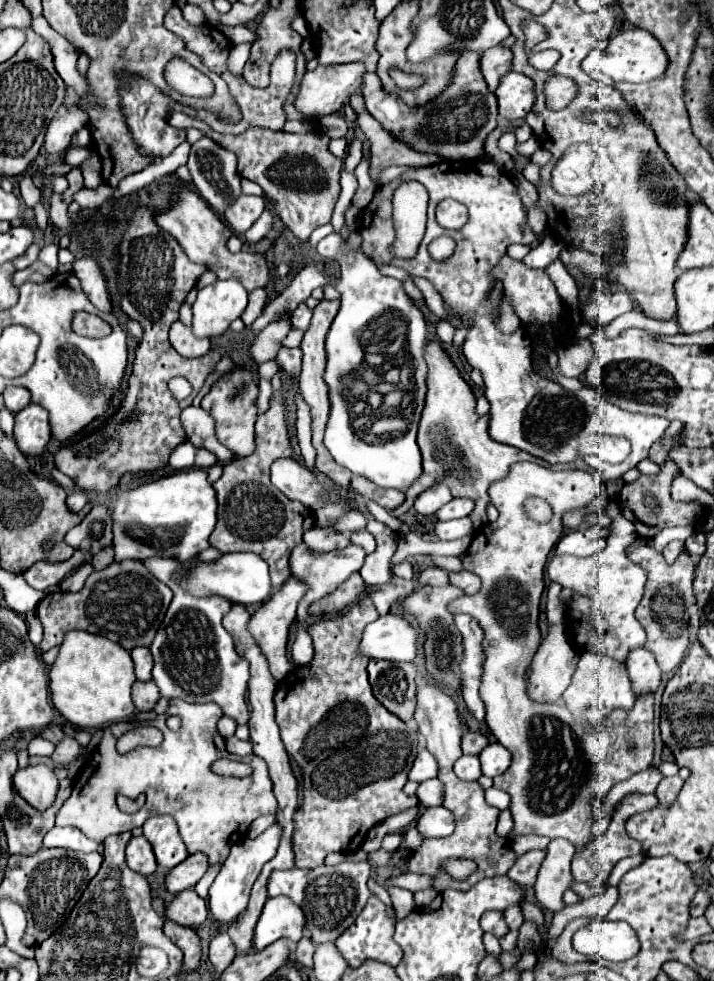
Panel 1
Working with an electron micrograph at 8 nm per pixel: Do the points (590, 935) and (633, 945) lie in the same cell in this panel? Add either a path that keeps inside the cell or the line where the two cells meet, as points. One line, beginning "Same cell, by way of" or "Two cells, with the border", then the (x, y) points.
Same cell, by way of (612, 945)

